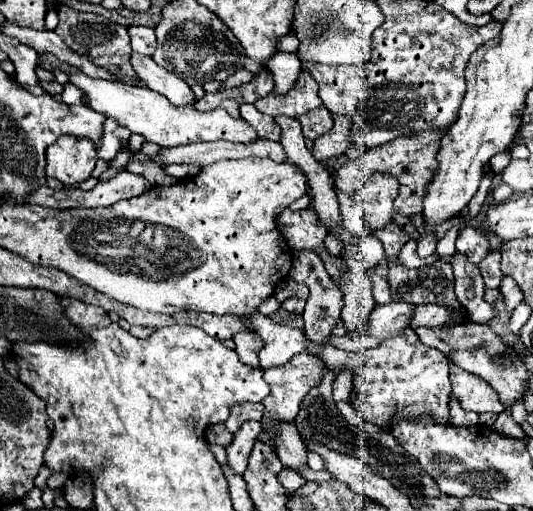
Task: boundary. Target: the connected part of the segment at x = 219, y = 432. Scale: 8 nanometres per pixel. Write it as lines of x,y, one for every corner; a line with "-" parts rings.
217,423
217,425
211,425
207,429
207,439
211,443
217,443
217,445
229,445
233,441
233,435
227,433
227,429
225,429
223,423

